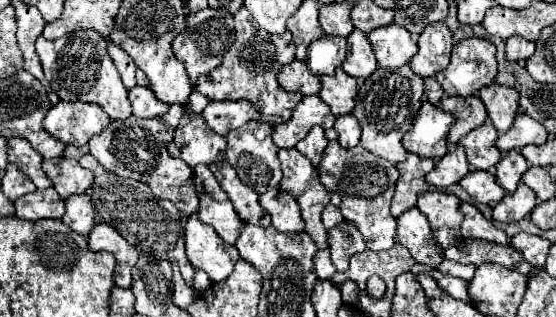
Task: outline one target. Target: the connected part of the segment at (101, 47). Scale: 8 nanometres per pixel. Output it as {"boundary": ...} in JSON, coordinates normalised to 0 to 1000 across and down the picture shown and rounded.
{"boundary":[[[142,91],[99,129],[88,129],[77,110],[70,110],[63,148],[81,243],[92,262],[95,287],[106,300],[106,312],[174,325],[189,344],[189,356],[200,375],[236,369],[236,325],[228,312],[228,281],[218,262],[218,237],[192,167],[192,123],[182,117],[171,91]]]}

